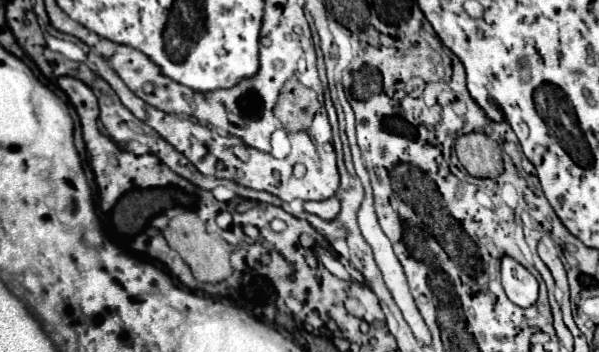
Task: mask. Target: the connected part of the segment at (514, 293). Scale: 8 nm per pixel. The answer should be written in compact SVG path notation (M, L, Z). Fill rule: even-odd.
M510 256L502 258L502 286L508 298L522 308L532 306L538 298L536 278Z

